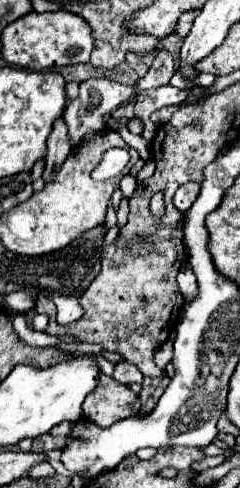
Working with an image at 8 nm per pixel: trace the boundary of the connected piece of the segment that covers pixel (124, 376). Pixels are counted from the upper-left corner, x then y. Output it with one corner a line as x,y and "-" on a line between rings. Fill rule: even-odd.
120,362
120,364
114,366
112,378
114,378
116,382
120,382
120,384
130,384
130,382
142,382
144,376
142,376
142,372
140,372
134,364
130,364
130,362

